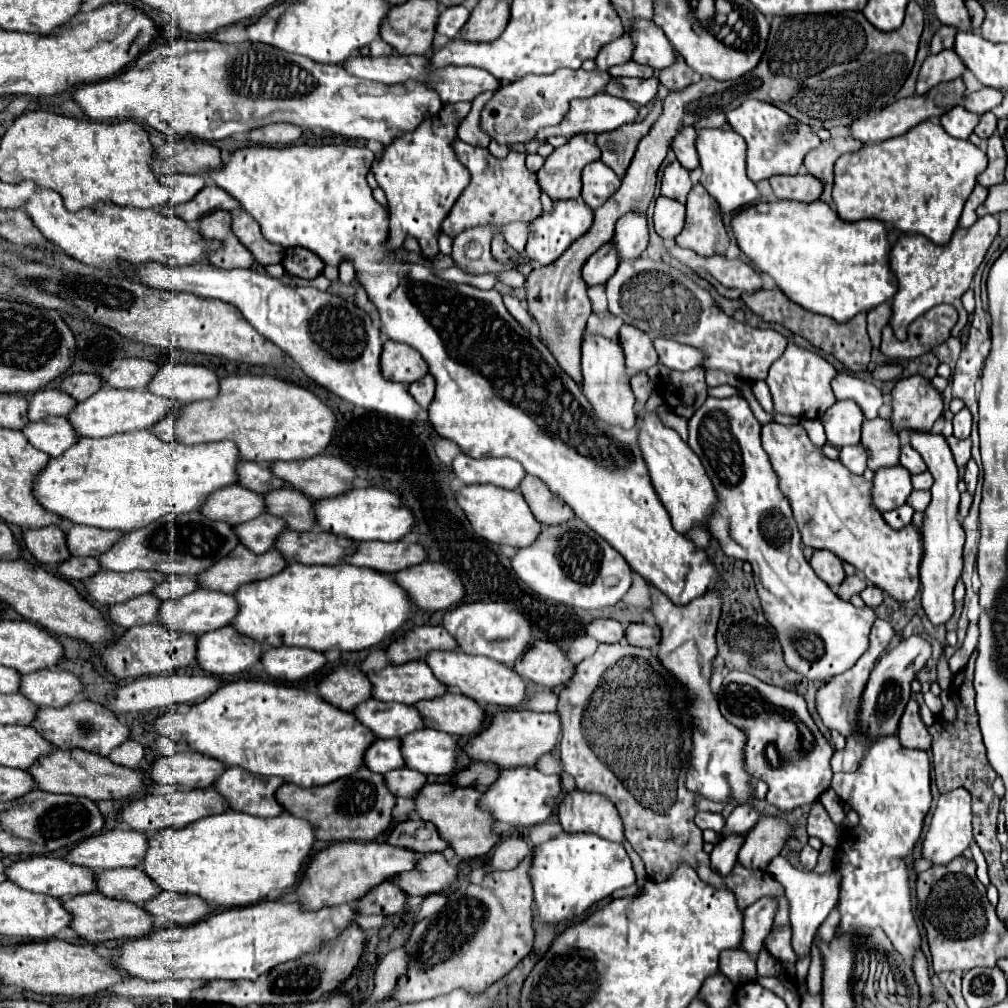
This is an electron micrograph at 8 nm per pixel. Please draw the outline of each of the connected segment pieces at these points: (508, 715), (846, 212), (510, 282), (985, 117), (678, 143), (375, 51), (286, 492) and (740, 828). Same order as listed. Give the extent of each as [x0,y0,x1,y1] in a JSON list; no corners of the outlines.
[[462,710,560,768],[833,120,986,244],[497,268,526,288],[976,112,996,138],[672,126,698,170],[368,40,394,56],[264,488,316,532],[722,804,762,836]]

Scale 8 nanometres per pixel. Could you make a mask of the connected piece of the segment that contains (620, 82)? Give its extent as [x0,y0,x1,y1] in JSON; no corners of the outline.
[606,76,658,106]

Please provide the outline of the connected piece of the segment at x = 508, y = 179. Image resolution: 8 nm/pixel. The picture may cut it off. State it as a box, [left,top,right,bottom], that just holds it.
[442,138,540,238]

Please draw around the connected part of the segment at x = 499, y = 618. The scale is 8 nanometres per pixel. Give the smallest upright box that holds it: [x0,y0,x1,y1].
[442,602,534,666]

